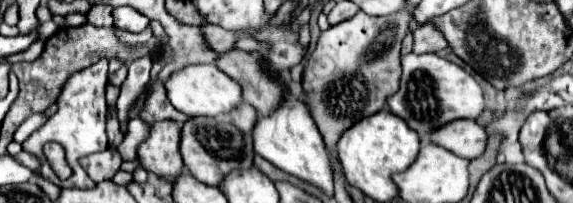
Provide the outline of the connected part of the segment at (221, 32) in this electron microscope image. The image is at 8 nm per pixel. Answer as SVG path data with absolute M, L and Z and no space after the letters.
M204 25L200 27L202 29L202 35L206 39L206 45L216 51L216 53L224 53L224 51L230 51L234 49L234 41L238 37L250 37L252 33L248 31L240 31L240 33L232 33L232 31L226 31L222 27L214 27L214 25Z

